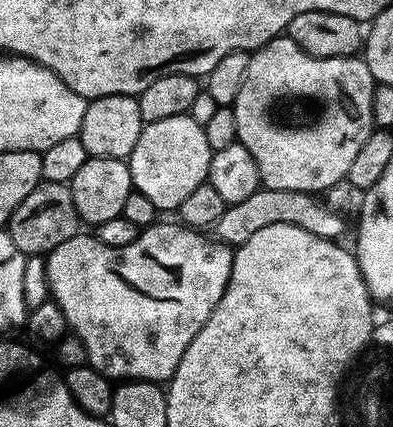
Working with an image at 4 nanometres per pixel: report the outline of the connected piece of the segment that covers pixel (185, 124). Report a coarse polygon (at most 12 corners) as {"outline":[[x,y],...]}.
{"outline":[[190,115],[146,122],[131,184],[178,211],[205,184],[211,155]]}

